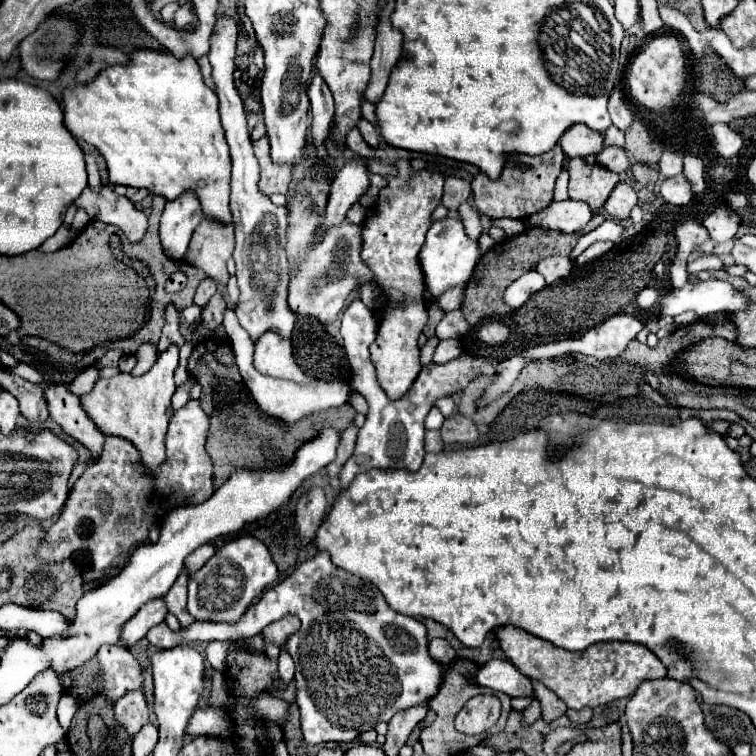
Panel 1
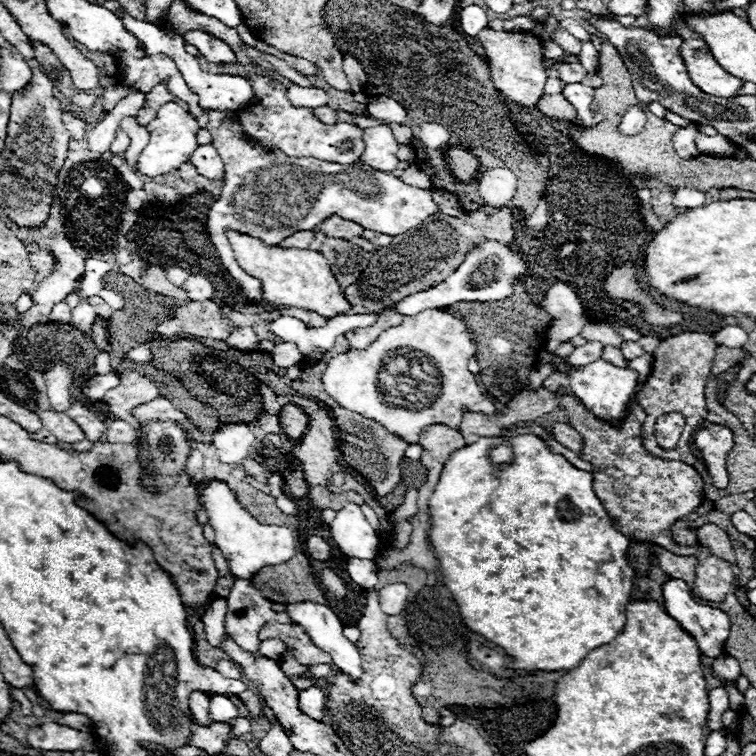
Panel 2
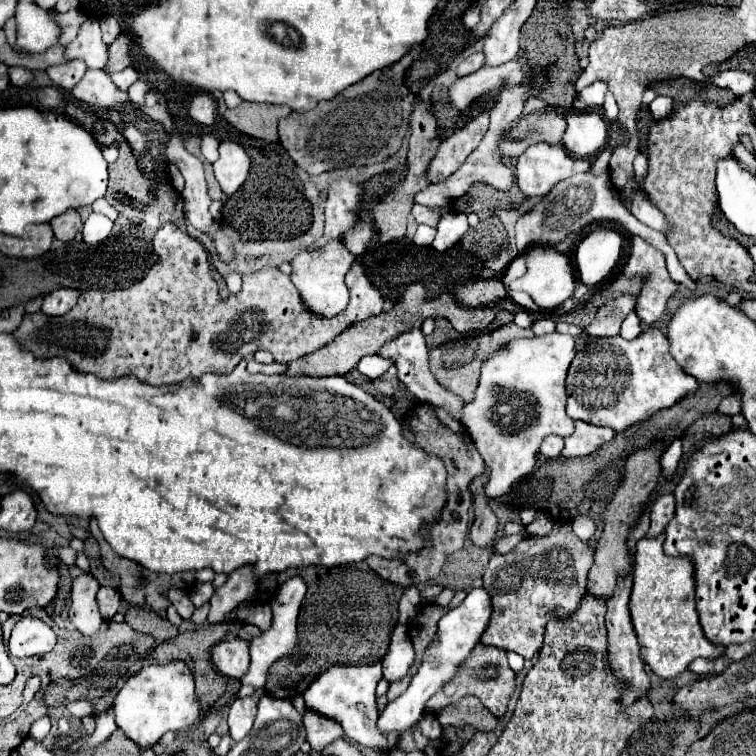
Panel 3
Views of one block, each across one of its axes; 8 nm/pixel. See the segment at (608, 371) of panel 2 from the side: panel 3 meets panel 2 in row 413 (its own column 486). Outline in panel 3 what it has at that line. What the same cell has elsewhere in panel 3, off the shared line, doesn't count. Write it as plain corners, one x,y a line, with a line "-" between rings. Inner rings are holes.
474,588
460,606
452,608
448,614
444,614
438,622
438,632
436,638
430,642
430,646
424,652
422,664
418,666
416,676
412,678
408,690
400,694
394,702
388,702
386,708
380,712
378,718
378,730
382,734
396,734
404,738
408,732
412,732
412,726
424,716
424,706
426,702
444,688
444,684
450,682
452,676
456,676
460,664
468,658
472,648
478,644
482,632
488,626
488,620
492,616
492,600
490,594
482,588

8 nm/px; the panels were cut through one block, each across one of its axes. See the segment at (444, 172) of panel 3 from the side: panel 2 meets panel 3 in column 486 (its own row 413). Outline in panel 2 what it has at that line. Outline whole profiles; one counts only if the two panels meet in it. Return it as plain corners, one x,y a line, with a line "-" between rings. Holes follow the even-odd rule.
122,372
122,380
116,388
108,390
106,396
102,398
102,402
108,406
108,410
114,416
126,416
126,422
130,422
130,426
134,430
140,430
140,422
132,418
130,410
138,404
144,404
148,400
154,400
158,396
158,388
152,380
140,376
138,372

